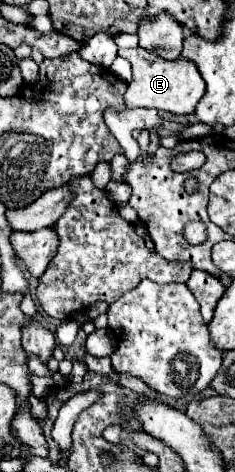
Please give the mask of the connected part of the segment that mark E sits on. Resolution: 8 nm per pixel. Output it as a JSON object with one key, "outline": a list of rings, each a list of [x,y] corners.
{"outline":[[[142,46],[132,50],[120,50],[120,56],[124,56],[132,64],[134,78],[128,84],[128,90],[124,94],[126,106],[136,108],[156,108],[160,112],[172,112],[172,114],[190,114],[194,112],[196,104],[204,96],[206,82],[202,80],[198,68],[194,62],[186,58],[178,60],[162,60],[158,50],[146,50]]]}

